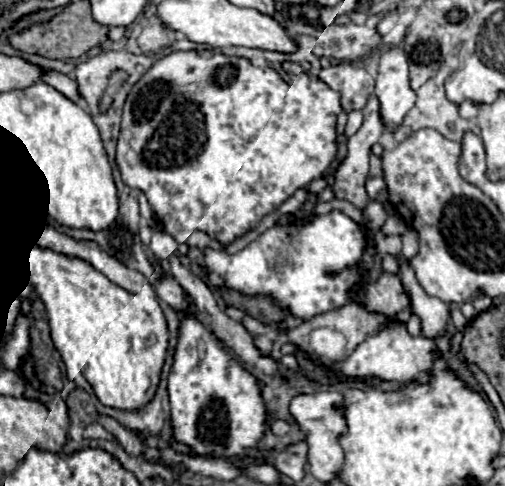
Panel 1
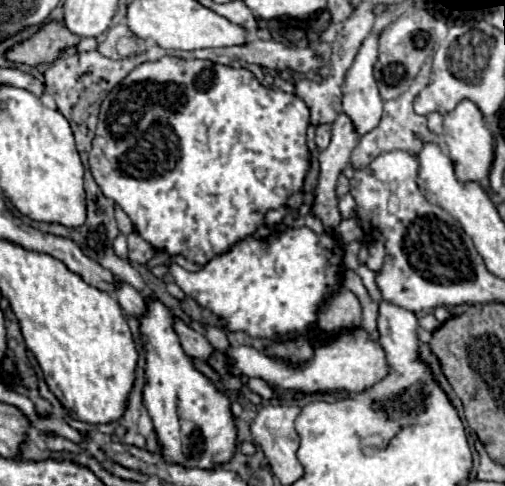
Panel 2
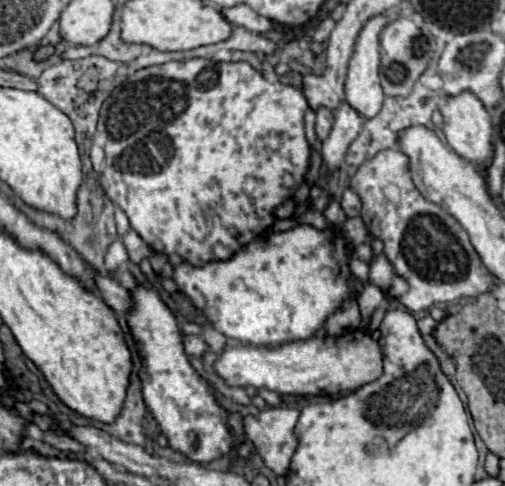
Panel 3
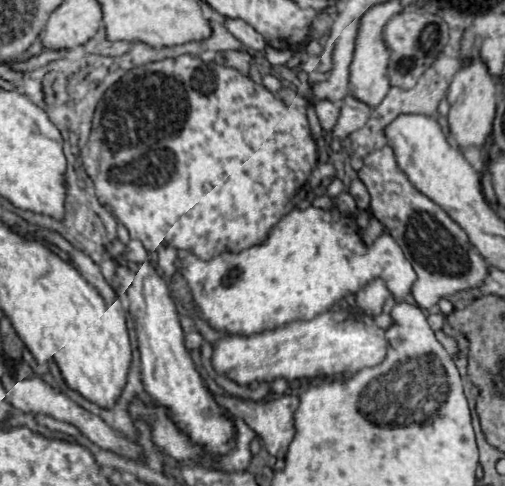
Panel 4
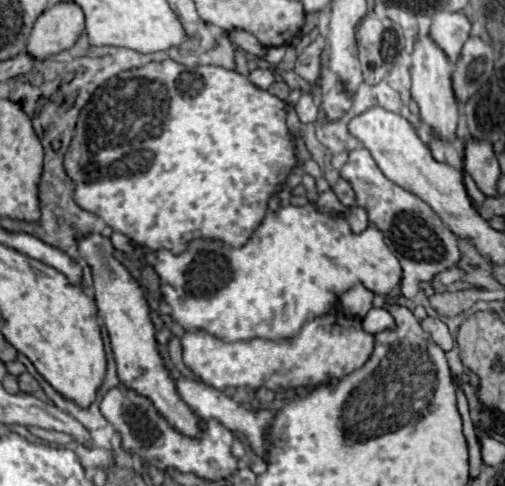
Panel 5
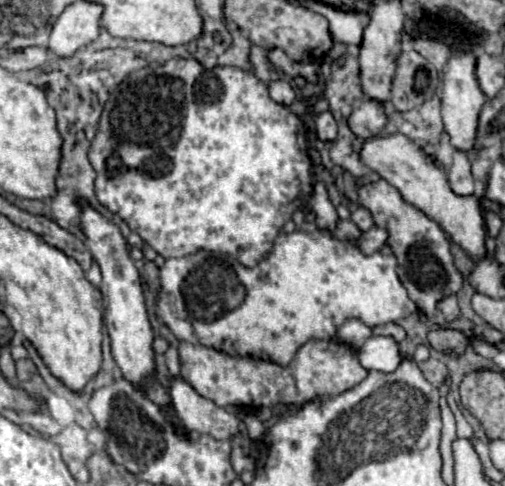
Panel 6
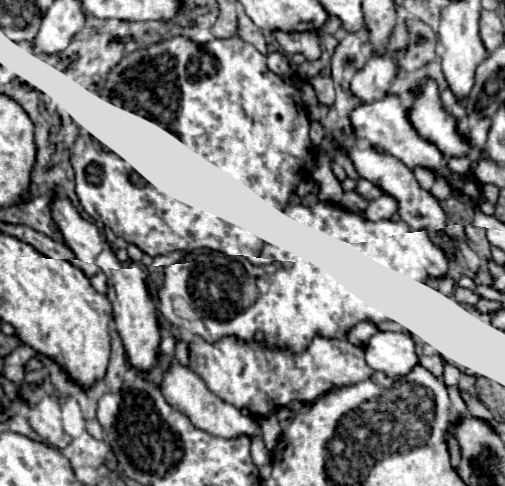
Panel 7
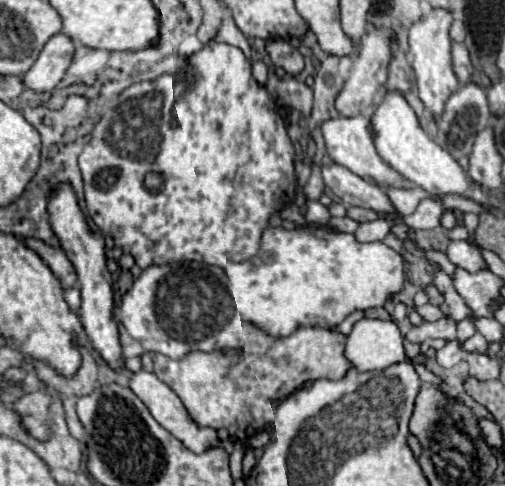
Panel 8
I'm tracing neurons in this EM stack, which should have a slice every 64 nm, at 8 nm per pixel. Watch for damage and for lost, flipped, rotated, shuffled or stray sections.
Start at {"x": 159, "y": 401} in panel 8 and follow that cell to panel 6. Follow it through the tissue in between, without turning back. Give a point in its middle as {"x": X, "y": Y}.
{"x": 197, "y": 414}

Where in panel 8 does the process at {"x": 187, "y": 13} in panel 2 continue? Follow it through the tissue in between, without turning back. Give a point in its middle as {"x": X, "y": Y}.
{"x": 93, "y": 17}

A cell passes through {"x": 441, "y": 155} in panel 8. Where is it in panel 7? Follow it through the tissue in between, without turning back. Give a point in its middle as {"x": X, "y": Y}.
{"x": 433, "y": 123}

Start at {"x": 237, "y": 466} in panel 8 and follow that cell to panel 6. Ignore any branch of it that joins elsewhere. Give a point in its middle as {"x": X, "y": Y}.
{"x": 240, "y": 462}

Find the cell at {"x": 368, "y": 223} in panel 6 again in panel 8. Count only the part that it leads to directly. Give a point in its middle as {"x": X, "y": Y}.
{"x": 359, "y": 215}

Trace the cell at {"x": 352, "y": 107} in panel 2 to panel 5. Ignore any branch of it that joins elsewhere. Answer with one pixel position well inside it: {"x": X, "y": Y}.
{"x": 350, "y": 8}

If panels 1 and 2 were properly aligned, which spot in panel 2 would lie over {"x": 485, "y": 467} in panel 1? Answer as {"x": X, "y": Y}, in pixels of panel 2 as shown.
{"x": 455, "y": 481}

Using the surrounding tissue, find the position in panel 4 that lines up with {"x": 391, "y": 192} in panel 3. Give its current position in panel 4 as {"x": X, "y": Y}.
{"x": 391, "y": 186}

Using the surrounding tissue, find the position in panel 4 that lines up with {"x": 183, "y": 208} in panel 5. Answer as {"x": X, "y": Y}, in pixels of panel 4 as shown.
{"x": 214, "y": 210}

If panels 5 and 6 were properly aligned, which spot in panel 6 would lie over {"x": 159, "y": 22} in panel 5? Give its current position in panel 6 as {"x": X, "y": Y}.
{"x": 186, "y": 20}

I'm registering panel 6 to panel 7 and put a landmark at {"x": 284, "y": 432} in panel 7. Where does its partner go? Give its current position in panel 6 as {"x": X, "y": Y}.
{"x": 266, "y": 435}

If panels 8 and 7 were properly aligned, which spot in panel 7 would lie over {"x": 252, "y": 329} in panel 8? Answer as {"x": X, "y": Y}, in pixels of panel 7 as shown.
{"x": 278, "y": 335}

